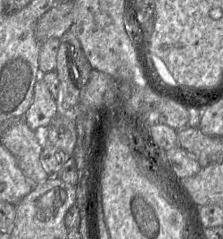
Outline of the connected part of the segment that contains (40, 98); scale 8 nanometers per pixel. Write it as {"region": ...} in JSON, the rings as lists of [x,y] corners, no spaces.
{"region":[[[41,75],[34,86],[34,95],[29,109],[23,116],[23,120],[34,132],[38,128],[45,128],[58,114],[59,104],[52,97]]]}

